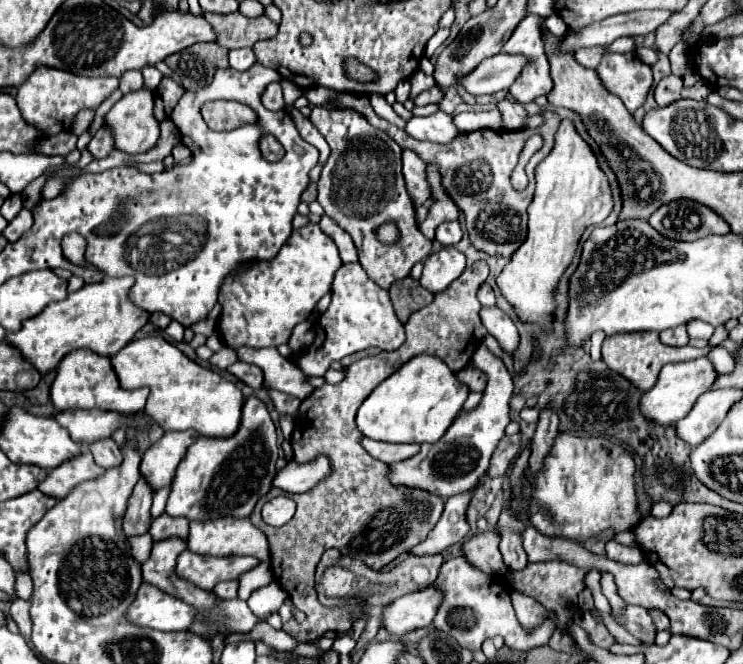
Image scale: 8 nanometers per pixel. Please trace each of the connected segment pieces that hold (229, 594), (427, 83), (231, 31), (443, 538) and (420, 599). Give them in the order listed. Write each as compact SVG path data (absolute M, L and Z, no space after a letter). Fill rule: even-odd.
M237 580L221 582L221 584L217 584L217 586L213 588L213 592L215 592L219 598L223 598L223 600L227 600L227 598L237 598L237 590L239 590L239 582L237 582Z
M417 70L410 78L411 84L410 99L414 99L418 94L435 85L435 80L431 75L424 74L421 70Z
M205 14L207 22L211 22L215 30L215 42L227 50L253 46L257 40L273 38L278 32L279 25L269 18L231 18L221 14Z
M467 490L467 494L455 494L455 498L449 498L445 502L445 510L437 526L431 530L431 534L417 544L411 552L413 554L439 554L445 548L461 542L469 534L469 522L467 522L467 506L471 502L471 494L475 490Z
M423 588L383 606L381 626L397 636L425 628L431 624L441 602L441 592L435 588Z

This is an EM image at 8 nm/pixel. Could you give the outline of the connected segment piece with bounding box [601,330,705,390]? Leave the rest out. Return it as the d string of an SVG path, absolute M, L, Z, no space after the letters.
M627 332L627 334L613 334L609 338L605 338L603 342L603 362L609 366L609 370L621 374L623 378L627 378L627 382L631 382L631 386L635 386L637 390L649 390L657 376L659 370L669 364L669 362L685 362L685 360L693 360L703 356L705 350L693 348L693 346L679 346L679 348L671 348L665 346L663 342L659 342L659 334L657 332Z

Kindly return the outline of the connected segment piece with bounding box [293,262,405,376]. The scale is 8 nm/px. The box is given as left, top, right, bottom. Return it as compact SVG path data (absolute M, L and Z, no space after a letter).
M359 262L343 264L333 280L333 298L329 308L319 316L315 330L317 336L313 338L311 346L301 350L293 364L299 366L307 376L323 376L331 362L341 360L353 352L377 346L381 350L397 350L405 340L405 330L399 318L395 318L395 310L389 300L389 292L377 286Z

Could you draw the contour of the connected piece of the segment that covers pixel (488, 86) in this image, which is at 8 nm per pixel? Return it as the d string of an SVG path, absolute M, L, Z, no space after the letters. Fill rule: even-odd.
M497 54L495 58L483 60L467 78L459 78L457 86L463 86L469 94L493 94L499 90L509 90L521 68L527 64L525 56Z

